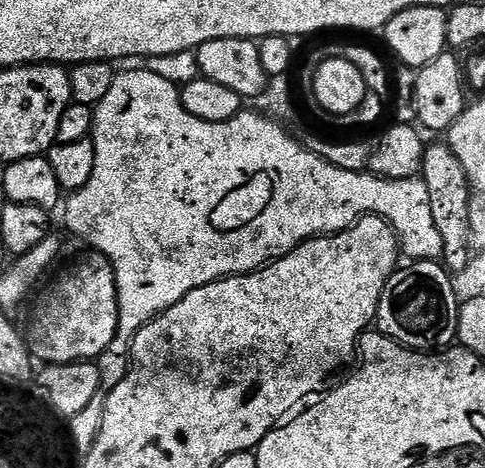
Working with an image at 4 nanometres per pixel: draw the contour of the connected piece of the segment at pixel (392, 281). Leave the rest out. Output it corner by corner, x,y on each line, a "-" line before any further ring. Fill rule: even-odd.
417,261
409,266
413,267
394,271
387,281
379,301
376,330
415,351
433,353
448,348
457,338
459,298
453,288
454,276
437,261

